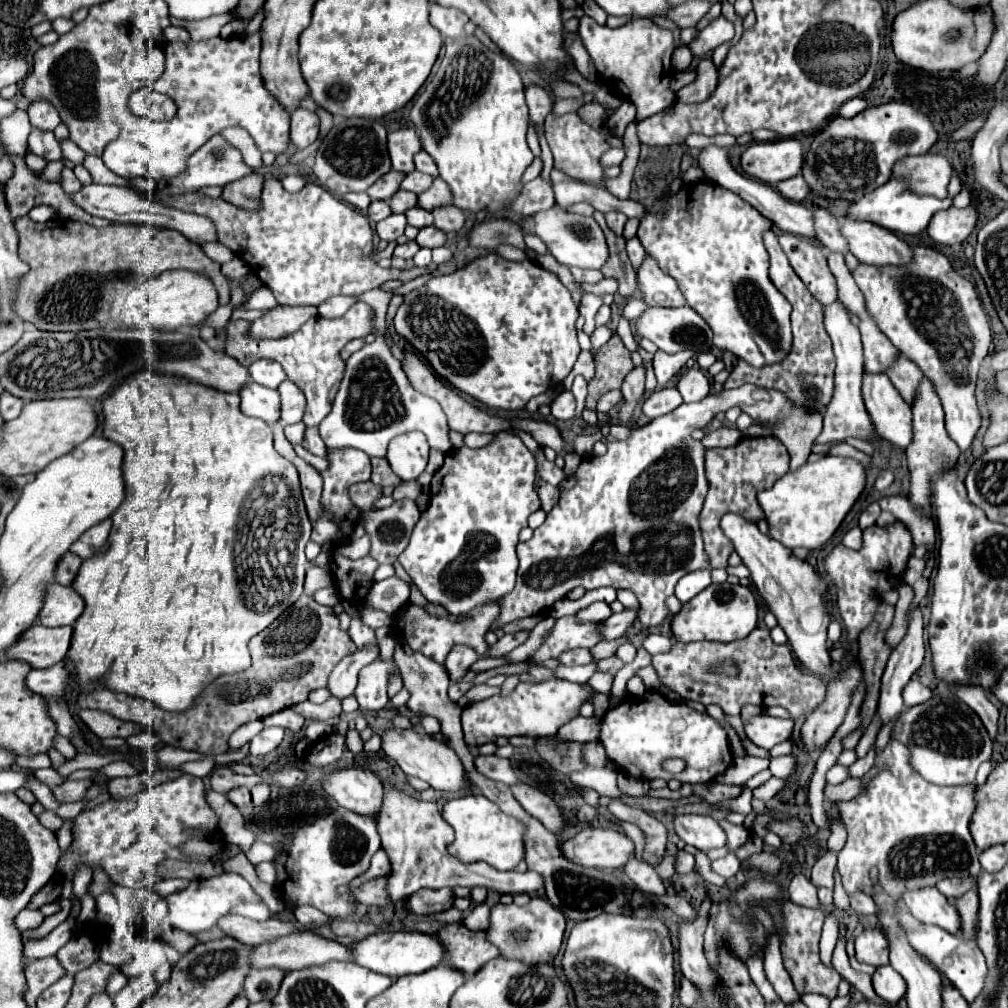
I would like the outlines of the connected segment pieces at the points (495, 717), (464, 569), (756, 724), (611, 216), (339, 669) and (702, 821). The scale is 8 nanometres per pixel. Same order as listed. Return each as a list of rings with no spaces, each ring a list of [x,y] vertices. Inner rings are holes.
[[[550,679],[544,683],[518,683],[516,689],[508,695],[494,695],[484,701],[472,703],[462,711],[462,729],[464,741],[468,745],[490,743],[496,737],[512,735],[554,735],[564,723],[580,715],[580,707],[586,701],[592,701],[592,687],[588,683],[572,683],[564,679]]]
[[[510,431],[494,433],[494,439],[484,447],[460,447],[446,453],[444,465],[432,477],[428,509],[416,523],[408,547],[398,557],[404,571],[428,601],[444,605],[452,615],[462,615],[474,605],[500,599],[514,589],[518,569],[518,531],[528,527],[528,515],[540,509],[540,499],[534,491],[534,479],[534,457],[522,439]]]
[[[764,713],[754,715],[748,721],[750,723],[744,727],[748,739],[764,749],[772,749],[776,743],[782,743],[784,739],[788,739],[794,727],[794,721],[790,719],[778,719]]]
[[[608,211],[608,213],[604,213],[604,217],[606,217],[608,227],[610,227],[614,233],[622,235],[622,227],[624,227],[624,223],[626,223],[626,217],[624,217],[622,213],[616,213],[616,211]]]
[[[378,645],[374,647],[364,647],[358,649],[354,655],[348,655],[348,659],[342,659],[342,663],[338,663],[328,679],[328,691],[334,697],[348,697],[354,693],[356,685],[358,685],[358,673],[364,665],[372,663],[378,657]]]
[[[676,815],[674,831],[684,843],[700,851],[724,847],[726,843],[726,835],[722,827],[718,825],[718,821],[704,815]]]

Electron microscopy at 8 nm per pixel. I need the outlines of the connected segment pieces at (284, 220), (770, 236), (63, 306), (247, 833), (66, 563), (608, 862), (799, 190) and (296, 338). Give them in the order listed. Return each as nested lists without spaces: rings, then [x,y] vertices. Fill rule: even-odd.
[[[278,179],[264,181],[262,197],[260,197],[260,209],[256,211],[246,211],[242,207],[236,207],[232,203],[226,203],[222,199],[212,199],[202,193],[190,193],[190,195],[178,195],[178,197],[164,197],[162,205],[182,209],[186,213],[196,213],[202,217],[208,217],[214,227],[218,241],[226,245],[236,257],[246,261],[246,265],[262,279],[262,283],[274,293],[276,301],[280,305],[318,305],[324,303],[332,295],[350,295],[358,297],[370,289],[380,287],[386,281],[398,279],[398,281],[410,281],[422,275],[418,267],[410,271],[400,271],[400,269],[382,269],[372,253],[372,227],[370,221],[358,213],[354,207],[342,203],[336,199],[332,193],[322,189],[316,183],[308,183],[300,193],[288,193]]]
[[[770,229],[762,235],[764,247],[770,255],[770,279],[776,289],[792,303],[792,333],[794,333],[794,351],[786,363],[778,363],[774,367],[754,369],[748,363],[738,363],[738,367],[730,373],[724,389],[734,389],[746,383],[764,387],[764,389],[778,389],[782,391],[792,403],[810,411],[824,411],[834,393],[834,351],[830,337],[824,329],[824,309],[822,305],[806,291],[806,285],[798,279],[794,269],[790,267],[782,247],[778,245],[776,233]]]
[[[30,217],[18,219],[16,223],[18,231],[18,249],[20,259],[30,265],[30,275],[22,279],[22,295],[18,297],[18,315],[32,323],[36,329],[42,331],[88,331],[106,327],[108,323],[108,295],[118,293],[120,289],[132,287],[132,277],[144,277],[150,279],[152,275],[160,275],[166,269],[190,269],[190,271],[202,271],[212,277],[216,283],[220,305],[228,305],[231,301],[230,281],[220,271],[220,263],[208,259],[204,251],[188,241],[182,233],[174,229],[162,229],[152,225],[130,225],[130,223],[110,223],[106,227],[94,227],[80,221],[70,219],[50,219],[48,223],[34,223]],[[74,275],[86,275],[86,281],[66,281]]]
[[[208,791],[206,793],[206,801],[212,807],[212,811],[218,815],[218,827],[222,833],[222,839],[228,843],[238,843],[244,849],[250,847],[254,843],[254,833],[250,829],[246,829],[242,813],[238,811],[238,807],[234,807],[226,795]]]
[[[68,553],[66,557],[62,557],[62,561],[58,563],[58,571],[56,571],[56,581],[64,587],[70,587],[78,575],[78,569],[82,565],[82,559],[78,559],[74,553]]]
[[[582,829],[566,841],[558,841],[564,859],[594,869],[618,869],[634,851],[634,843],[624,831]]]
[[[800,175],[790,177],[790,179],[782,181],[782,183],[778,183],[778,185],[776,185],[776,191],[778,191],[782,197],[790,199],[790,201],[804,201],[806,195],[810,193],[810,189],[806,187],[806,181],[804,181]]]
[[[356,301],[344,317],[338,319],[326,319],[326,317],[310,317],[298,331],[280,337],[280,339],[250,339],[250,321],[236,319],[228,321],[224,327],[226,339],[224,339],[224,353],[238,359],[244,367],[250,367],[256,359],[272,359],[278,361],[286,375],[304,391],[308,405],[304,413],[304,423],[306,427],[316,427],[320,421],[330,413],[334,395],[338,393],[340,381],[344,377],[344,361],[340,359],[342,347],[356,339],[356,337],[366,337],[372,333],[372,307],[366,305],[364,301]]]

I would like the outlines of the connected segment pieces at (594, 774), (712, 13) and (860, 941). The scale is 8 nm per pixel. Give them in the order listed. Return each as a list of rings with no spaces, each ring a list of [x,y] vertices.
[[[590,767],[580,773],[574,773],[572,781],[584,787],[592,787],[600,795],[606,795],[606,797],[622,797],[622,793],[618,791],[617,775],[616,771],[610,771],[608,767],[602,767],[602,769]]]
[[[717,2],[710,8],[708,13],[697,23],[696,29],[698,32],[696,33],[695,38],[698,36],[698,33],[700,33],[700,31],[704,29],[704,27],[706,27],[706,25],[708,25],[711,21],[713,21],[721,14],[721,9],[722,2]]]
[[[864,929],[856,937],[856,959],[872,967],[888,965],[890,945],[886,935],[880,929]]]

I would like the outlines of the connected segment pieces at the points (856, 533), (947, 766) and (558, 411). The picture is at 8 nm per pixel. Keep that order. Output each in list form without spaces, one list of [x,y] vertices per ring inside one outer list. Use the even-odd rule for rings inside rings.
[[[860,527],[850,529],[850,531],[844,535],[842,545],[850,547],[850,549],[860,549],[860,547],[862,547],[862,529],[860,529]]]
[[[940,695],[906,709],[892,727],[892,739],[908,747],[914,771],[936,785],[974,783],[980,763],[992,755],[992,739],[980,717],[960,699]]]
[[[562,391],[562,393],[550,403],[552,417],[554,417],[554,419],[560,419],[560,421],[572,419],[572,417],[574,417],[574,409],[576,409],[576,401],[574,401],[572,391]]]

